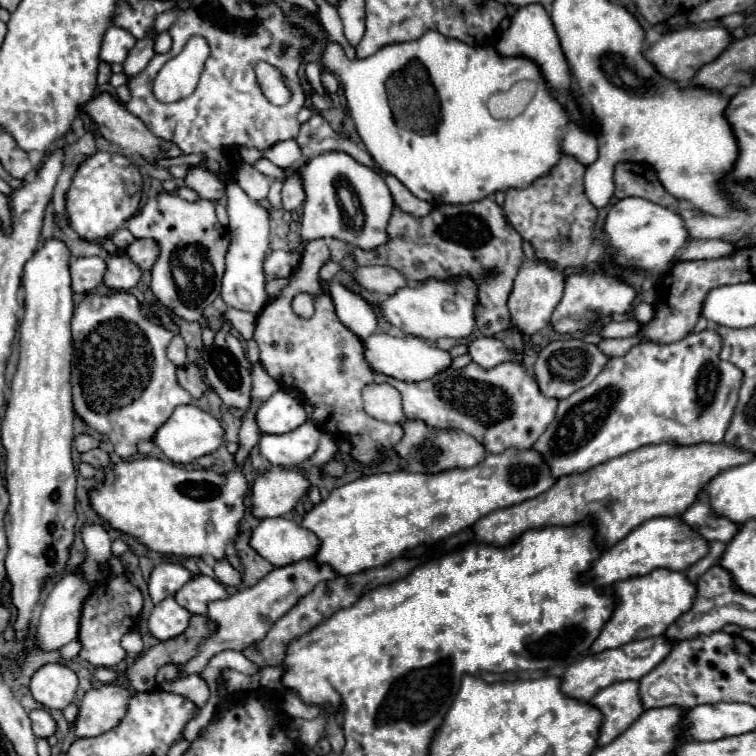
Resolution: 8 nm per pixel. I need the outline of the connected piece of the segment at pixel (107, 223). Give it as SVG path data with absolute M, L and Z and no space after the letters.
M95 152L77 168L67 192L69 226L83 240L109 238L139 210L141 190L143 178L137 166L127 156L115 152Z

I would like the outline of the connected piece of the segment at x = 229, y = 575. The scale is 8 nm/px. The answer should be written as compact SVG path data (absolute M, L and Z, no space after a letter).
M217 562L213 568L215 568L217 578L219 578L225 586L239 586L239 584L241 584L241 574L239 574L229 562Z

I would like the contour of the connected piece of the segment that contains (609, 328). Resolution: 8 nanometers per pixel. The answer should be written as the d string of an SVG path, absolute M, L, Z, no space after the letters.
M623 320L623 322L607 322L601 328L601 338L629 338L635 336L639 330L639 322L635 320Z

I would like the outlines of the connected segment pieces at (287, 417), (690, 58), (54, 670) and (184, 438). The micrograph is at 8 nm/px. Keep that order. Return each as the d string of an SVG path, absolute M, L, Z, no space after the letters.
M283 390L265 400L255 414L255 422L261 434L285 434L301 426L305 420L307 414L301 402Z
M711 26L711 28L681 28L673 30L667 36L663 36L659 42L651 44L645 52L645 56L653 62L653 66L671 80L679 84L687 84L705 64L713 62L729 44L733 42L733 36L723 26Z
M63 664L41 666L29 684L31 696L47 710L65 710L77 692L77 676Z
M185 404L185 406L177 406L175 408L171 418L155 432L153 442L175 464L189 464L189 462L197 460L199 456L213 454L225 442L225 430L221 426L221 420L215 418L213 414L201 410L201 408L193 406L193 404Z

